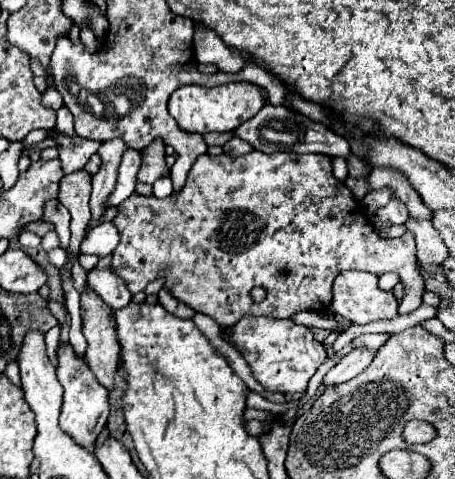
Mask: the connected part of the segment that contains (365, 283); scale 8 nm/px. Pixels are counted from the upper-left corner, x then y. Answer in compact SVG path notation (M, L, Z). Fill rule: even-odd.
M341 272L333 282L331 312L355 324L393 318L397 314L397 298L393 290L379 290L377 280L371 272Z

